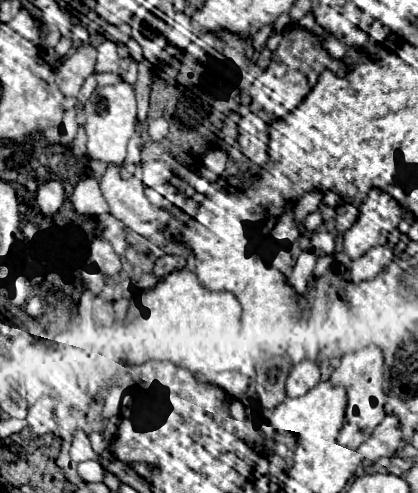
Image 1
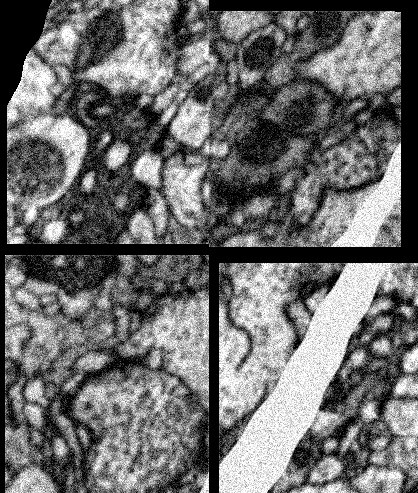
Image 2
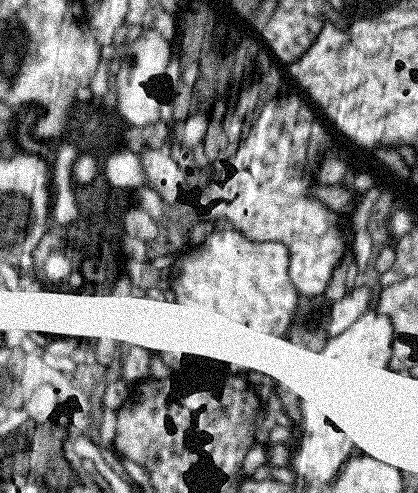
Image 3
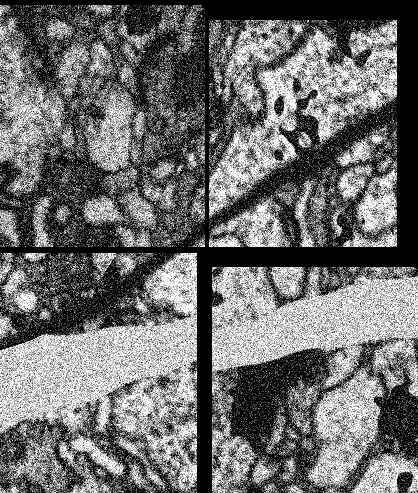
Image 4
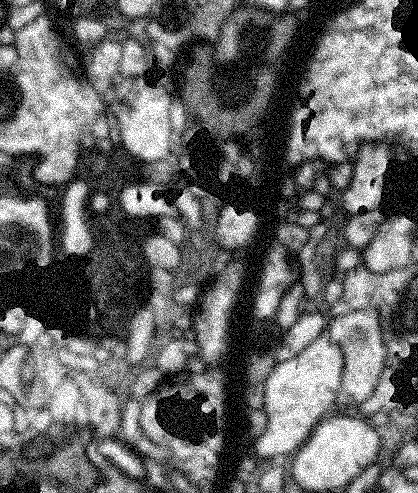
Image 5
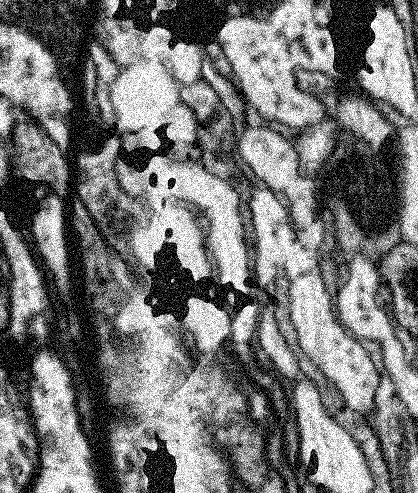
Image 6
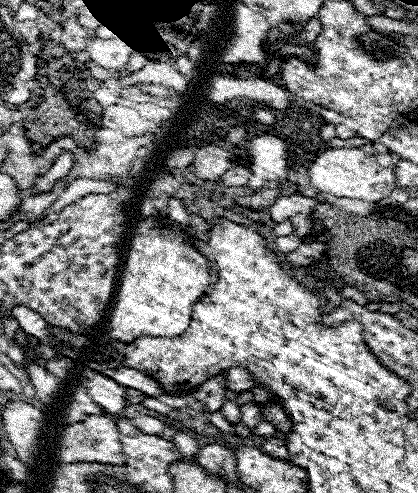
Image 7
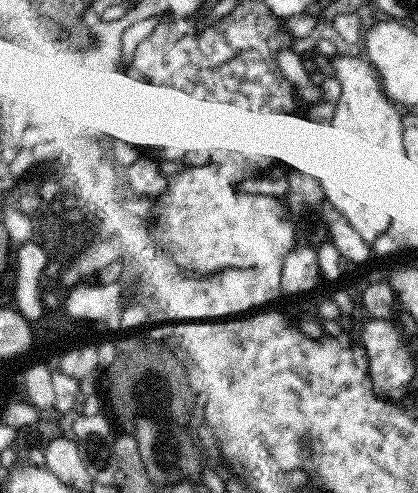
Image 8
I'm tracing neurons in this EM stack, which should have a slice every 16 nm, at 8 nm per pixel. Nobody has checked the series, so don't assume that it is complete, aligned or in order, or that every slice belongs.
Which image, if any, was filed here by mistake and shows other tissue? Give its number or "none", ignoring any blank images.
6

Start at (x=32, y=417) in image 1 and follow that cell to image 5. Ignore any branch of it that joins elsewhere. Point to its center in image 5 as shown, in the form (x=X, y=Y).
(x=63, y=406)

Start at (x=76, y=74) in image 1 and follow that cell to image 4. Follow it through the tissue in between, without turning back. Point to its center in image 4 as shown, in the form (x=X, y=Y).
(x=74, y=65)

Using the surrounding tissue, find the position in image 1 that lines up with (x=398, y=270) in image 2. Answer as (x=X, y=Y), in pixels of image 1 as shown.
(x=310, y=166)

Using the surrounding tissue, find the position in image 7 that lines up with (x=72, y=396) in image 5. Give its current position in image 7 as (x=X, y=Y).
(x=128, y=128)

